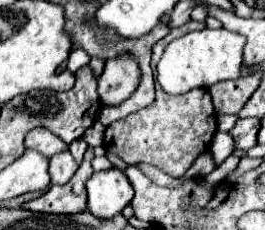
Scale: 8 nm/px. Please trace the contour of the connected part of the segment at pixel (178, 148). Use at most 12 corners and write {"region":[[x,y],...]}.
{"region":[[188,21],[152,49],[156,101],[112,123],[104,147],[124,163],[182,177],[216,133],[208,89],[170,97],[157,63]]}

